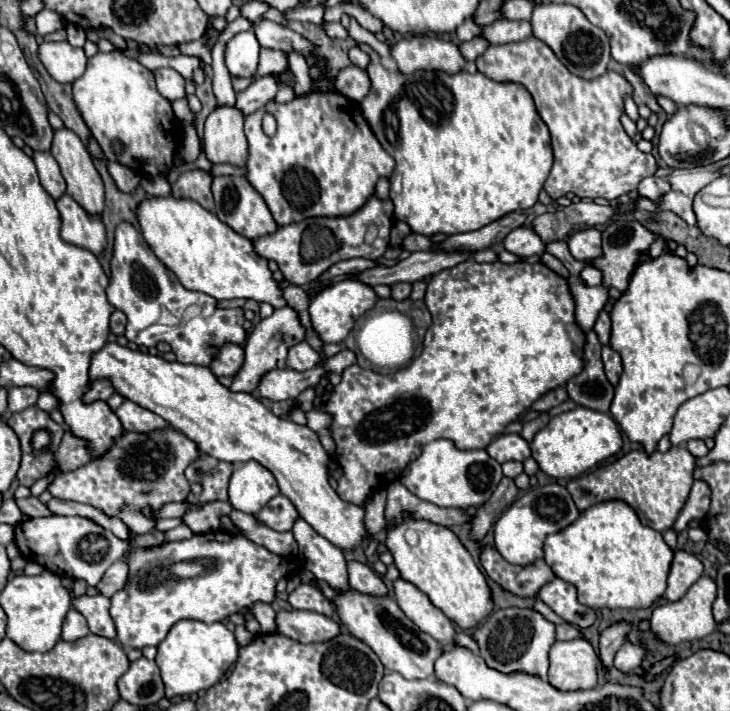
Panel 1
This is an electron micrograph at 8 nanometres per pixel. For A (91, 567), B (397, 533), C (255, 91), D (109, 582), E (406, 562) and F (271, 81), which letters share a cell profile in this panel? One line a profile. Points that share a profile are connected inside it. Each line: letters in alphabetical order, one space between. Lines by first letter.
A
B E
C F
D

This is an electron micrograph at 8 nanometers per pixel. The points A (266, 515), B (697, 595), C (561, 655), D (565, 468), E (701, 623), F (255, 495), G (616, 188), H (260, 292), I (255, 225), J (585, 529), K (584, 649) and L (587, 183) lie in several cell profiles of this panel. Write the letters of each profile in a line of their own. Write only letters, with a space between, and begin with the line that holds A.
A
B E
C K
D
F
G L
H
I
J

